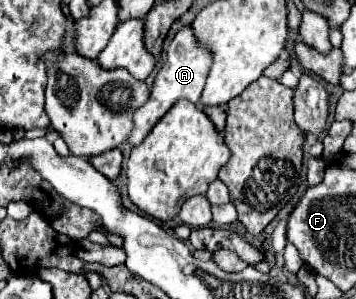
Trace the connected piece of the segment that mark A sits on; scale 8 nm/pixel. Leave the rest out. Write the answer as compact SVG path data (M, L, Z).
M183 25L175 37L171 39L169 43L169 49L167 49L167 59L165 59L165 65L157 71L155 75L155 81L153 81L153 89L151 89L151 97L145 105L141 105L137 111L135 111L135 117L133 117L133 123L135 123L135 129L131 131L129 135L129 143L135 147L139 145L145 135L153 129L153 125L171 109L171 105L185 97L193 103L199 103L201 99L201 91L205 87L205 79L207 79L207 73L209 73L209 67L213 63L213 53L195 37L195 31L191 25Z

